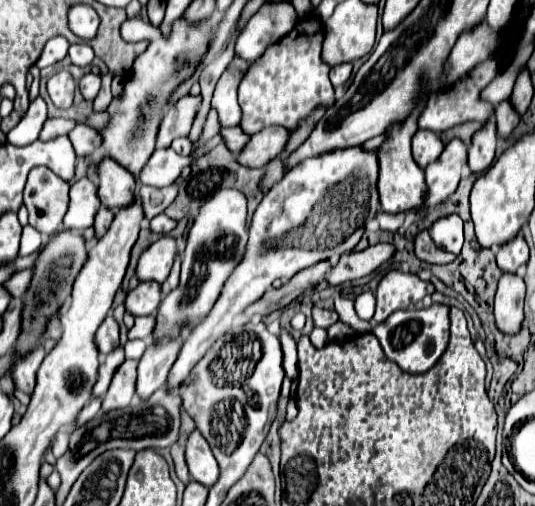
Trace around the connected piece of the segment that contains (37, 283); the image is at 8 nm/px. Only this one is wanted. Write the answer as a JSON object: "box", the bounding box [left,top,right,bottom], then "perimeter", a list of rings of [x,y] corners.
{"box":[16,232,86,354],"perimeter":[[[58,232],[48,240],[44,250],[40,252],[40,258],[34,264],[36,270],[34,270],[32,284],[24,294],[26,306],[24,306],[24,318],[22,318],[22,332],[16,342],[16,350],[20,354],[26,354],[28,350],[32,350],[36,346],[36,340],[44,332],[44,326],[46,326],[50,314],[54,314],[64,304],[68,304],[72,282],[84,262],[86,262],[86,248],[84,248],[82,236],[76,236],[72,232]]]}

